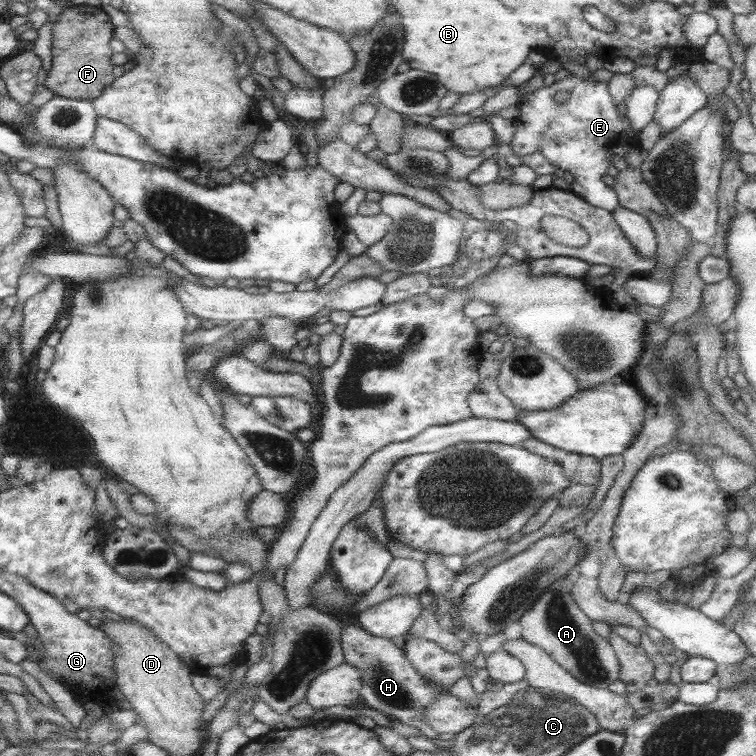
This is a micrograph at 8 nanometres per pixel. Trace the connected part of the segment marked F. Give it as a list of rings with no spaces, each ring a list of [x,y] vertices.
[[[83,4],[63,9],[51,27],[51,68],[47,71],[43,86],[55,96],[89,102],[95,100],[114,79],[111,75],[112,51],[109,49],[113,28],[100,7],[91,8]]]

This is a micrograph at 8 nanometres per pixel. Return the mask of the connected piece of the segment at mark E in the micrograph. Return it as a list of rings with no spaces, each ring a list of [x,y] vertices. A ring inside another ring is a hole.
[[[569,74],[559,81],[554,81],[551,85],[538,88],[534,91],[527,92],[520,102],[521,106],[517,106],[517,118],[514,118],[515,132],[513,133],[510,147],[516,154],[515,158],[519,158],[531,153],[539,153],[549,164],[557,169],[557,173],[569,172],[573,176],[573,182],[570,184],[569,190],[588,202],[595,208],[612,212],[618,207],[615,191],[609,188],[601,177],[606,168],[612,165],[609,162],[609,154],[614,153],[617,156],[625,156],[627,150],[638,149],[638,132],[634,132],[629,128],[625,116],[618,116],[616,106],[611,103],[606,83],[596,81],[591,76],[587,79]],[[557,92],[567,92],[565,102],[557,104],[553,97]]]

